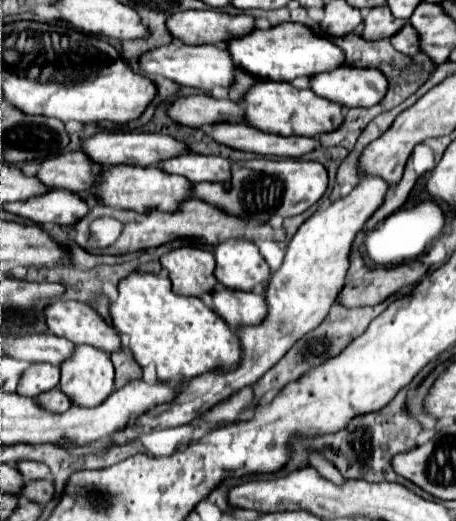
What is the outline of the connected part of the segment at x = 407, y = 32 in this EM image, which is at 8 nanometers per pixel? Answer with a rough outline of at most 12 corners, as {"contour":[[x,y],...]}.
{"contour":[[410,24],[390,38],[398,52],[418,50],[416,30]]}

